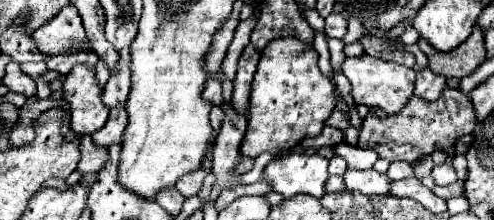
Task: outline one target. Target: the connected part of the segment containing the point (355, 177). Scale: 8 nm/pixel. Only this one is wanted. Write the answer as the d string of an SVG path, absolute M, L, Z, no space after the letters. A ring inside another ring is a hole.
M348 169L344 173L346 187L350 191L360 191L364 195L386 195L390 191L390 179L384 173L376 173L374 169L370 171L358 171L358 169Z

